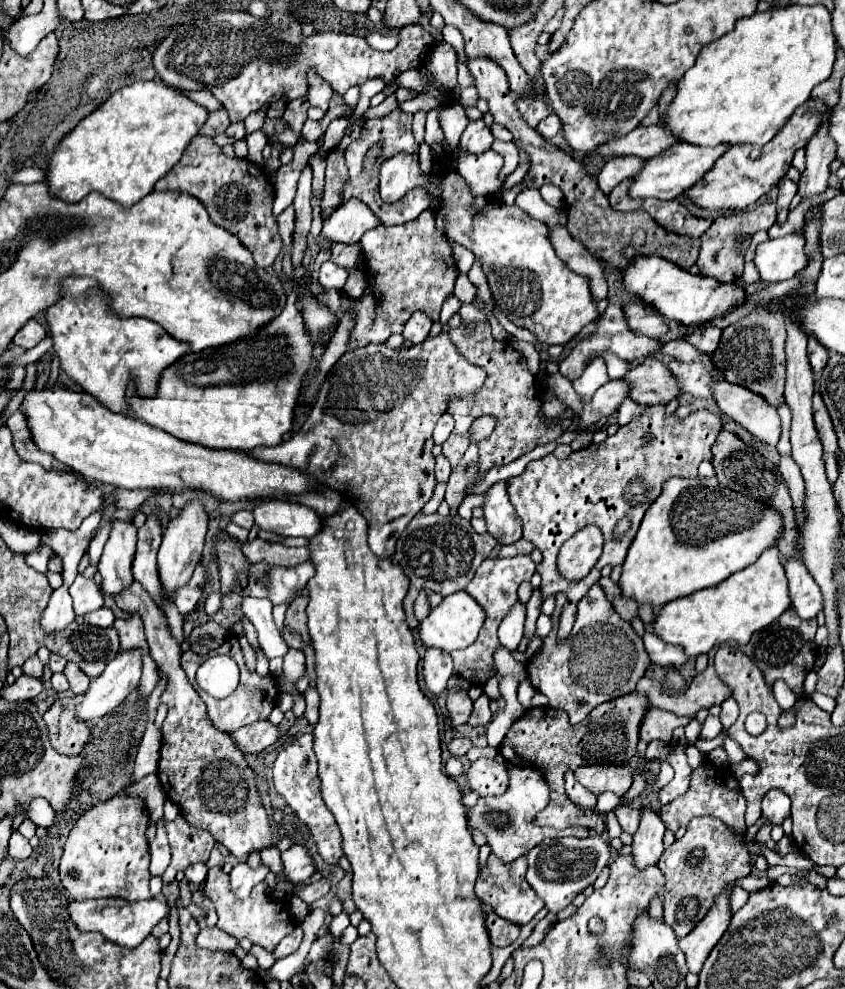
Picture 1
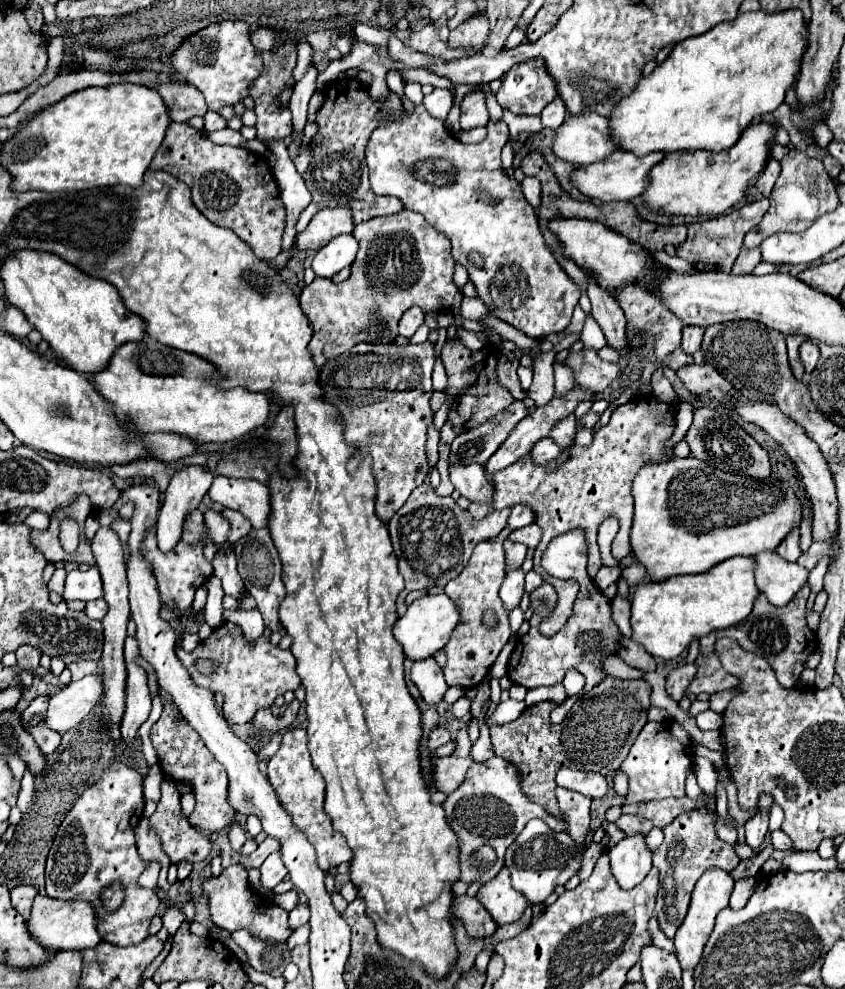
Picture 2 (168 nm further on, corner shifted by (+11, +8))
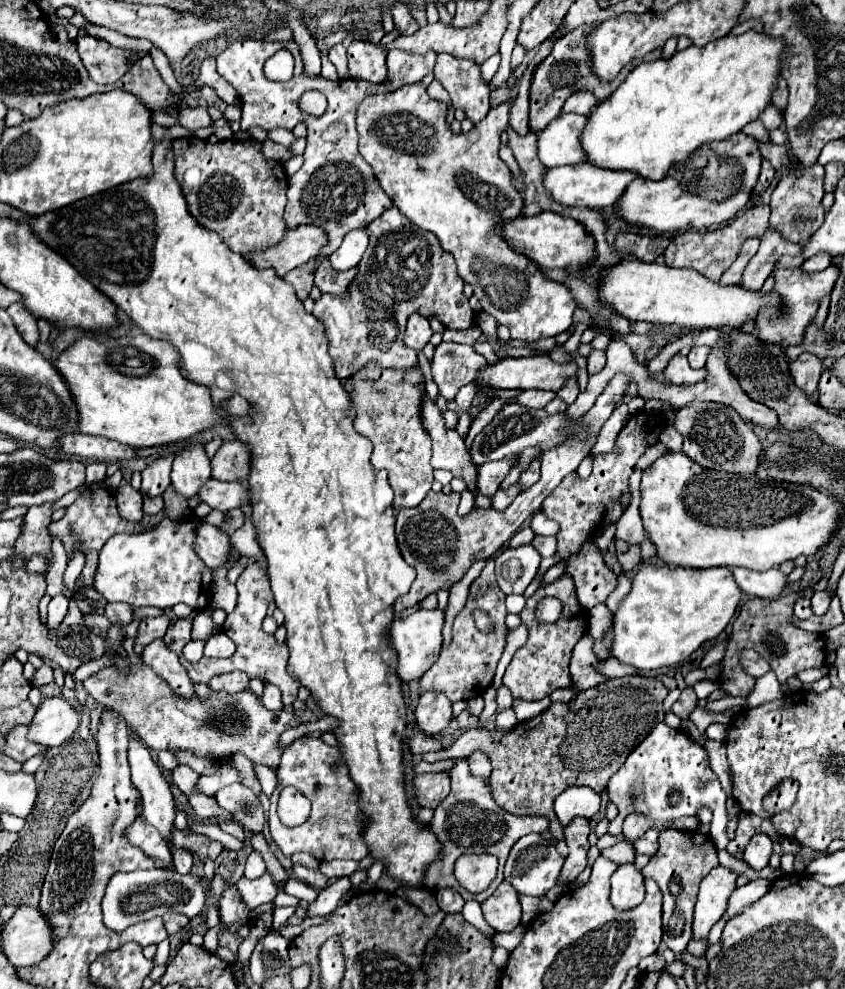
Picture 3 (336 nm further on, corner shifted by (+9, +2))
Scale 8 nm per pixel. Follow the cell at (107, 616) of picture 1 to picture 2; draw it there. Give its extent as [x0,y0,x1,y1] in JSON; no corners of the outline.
[84,598,106,620]

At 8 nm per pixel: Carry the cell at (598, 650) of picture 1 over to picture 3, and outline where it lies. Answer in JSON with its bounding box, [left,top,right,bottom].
[504,576,588,700]

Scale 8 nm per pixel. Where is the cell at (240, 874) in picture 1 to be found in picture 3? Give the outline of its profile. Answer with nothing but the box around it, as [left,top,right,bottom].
[268,736,370,860]

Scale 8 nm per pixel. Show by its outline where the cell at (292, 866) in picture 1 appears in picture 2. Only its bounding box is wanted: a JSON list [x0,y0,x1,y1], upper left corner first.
[260,852,288,888]

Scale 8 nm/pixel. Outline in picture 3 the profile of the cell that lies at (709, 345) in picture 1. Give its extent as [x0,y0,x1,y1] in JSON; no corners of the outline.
[688,346,710,368]

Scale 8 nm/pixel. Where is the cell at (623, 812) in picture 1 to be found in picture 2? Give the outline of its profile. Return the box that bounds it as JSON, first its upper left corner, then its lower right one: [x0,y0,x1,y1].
[614,814,652,836]

